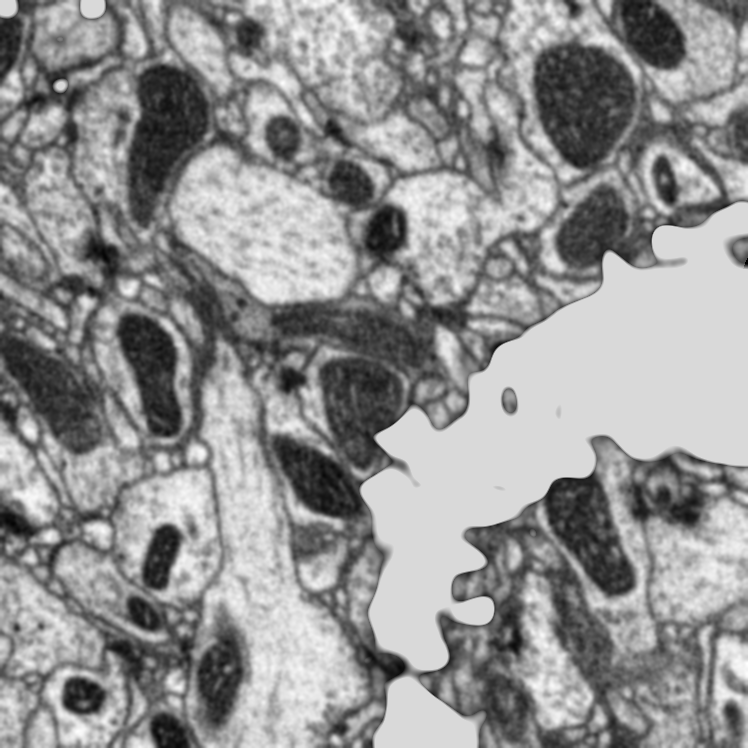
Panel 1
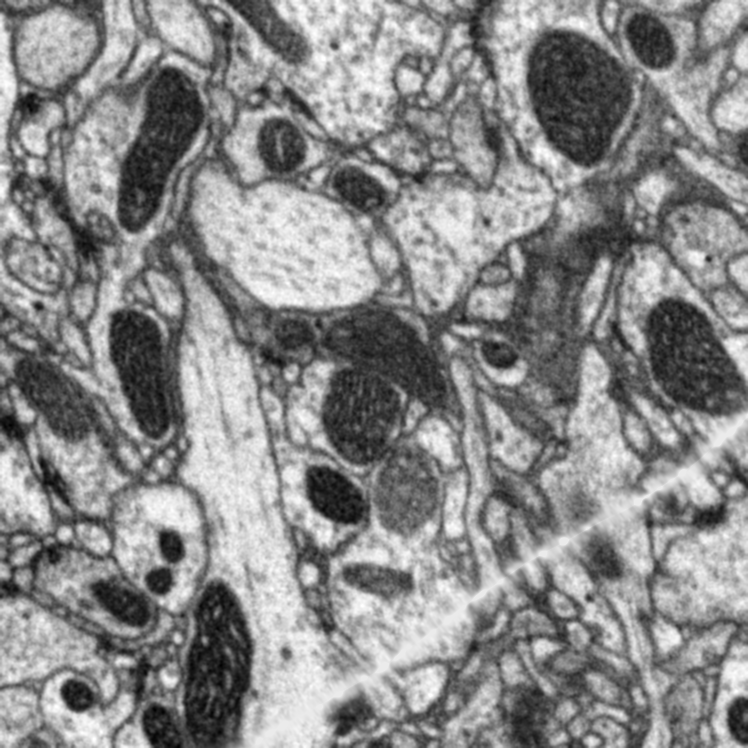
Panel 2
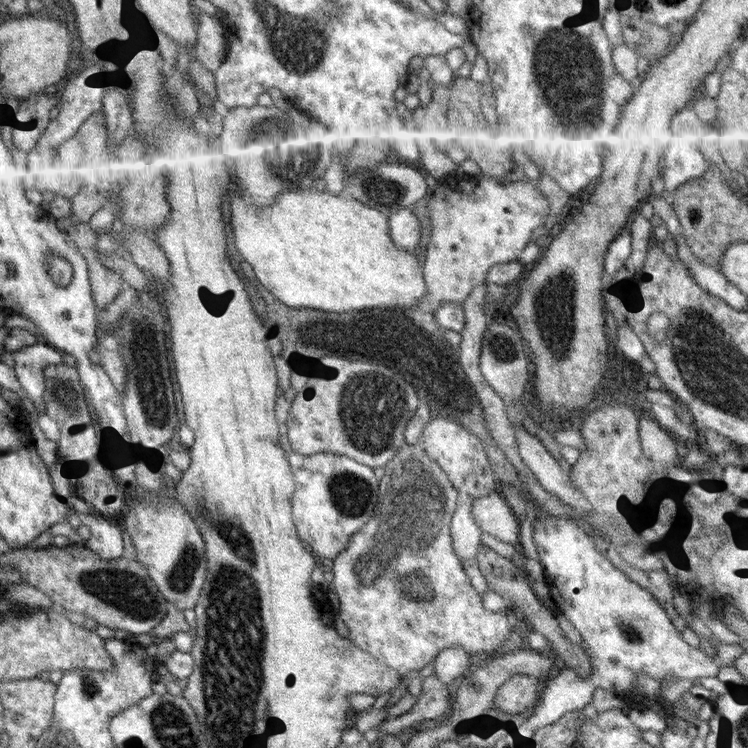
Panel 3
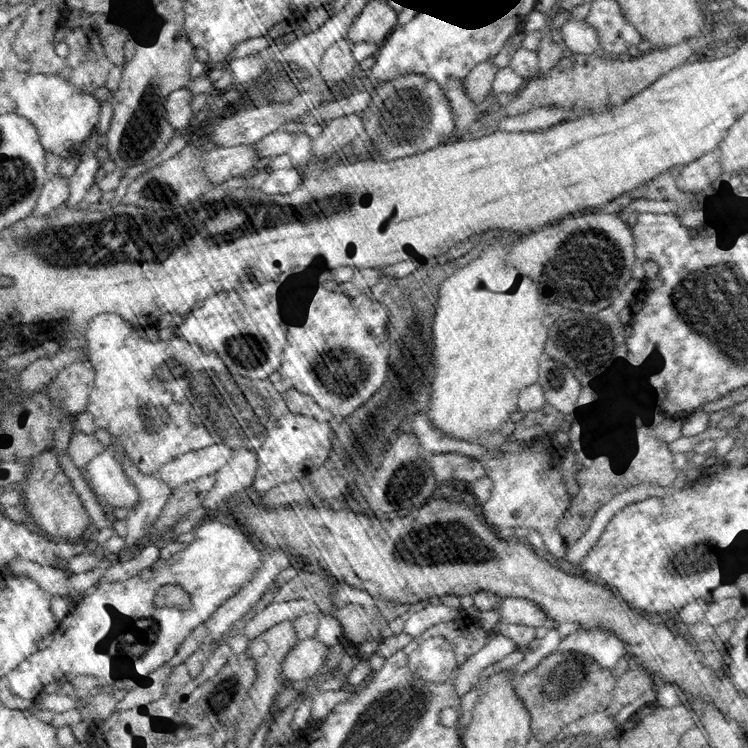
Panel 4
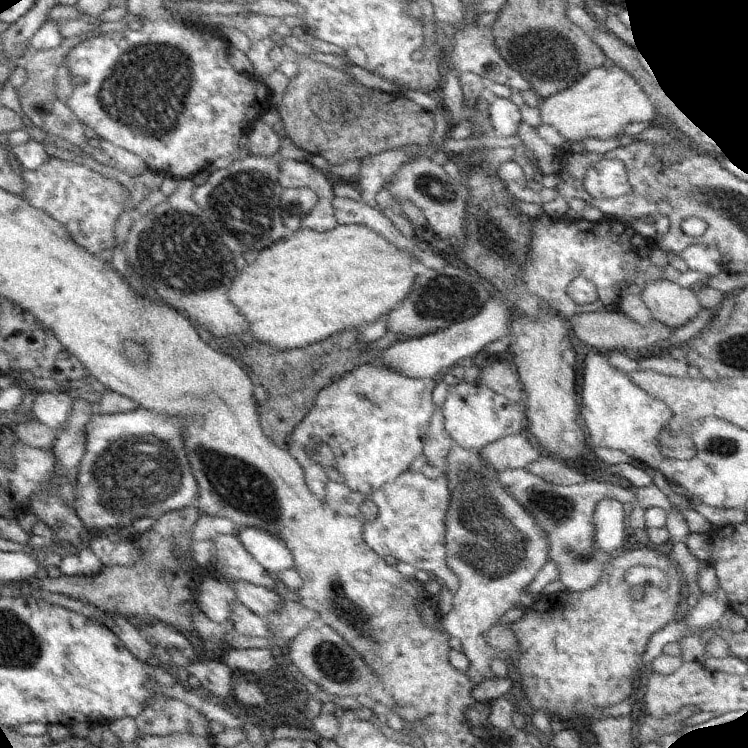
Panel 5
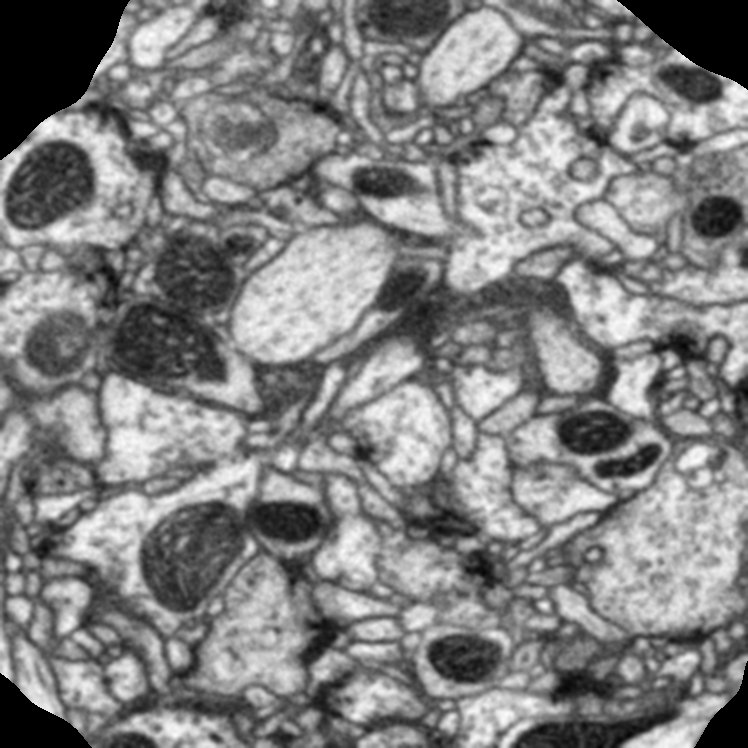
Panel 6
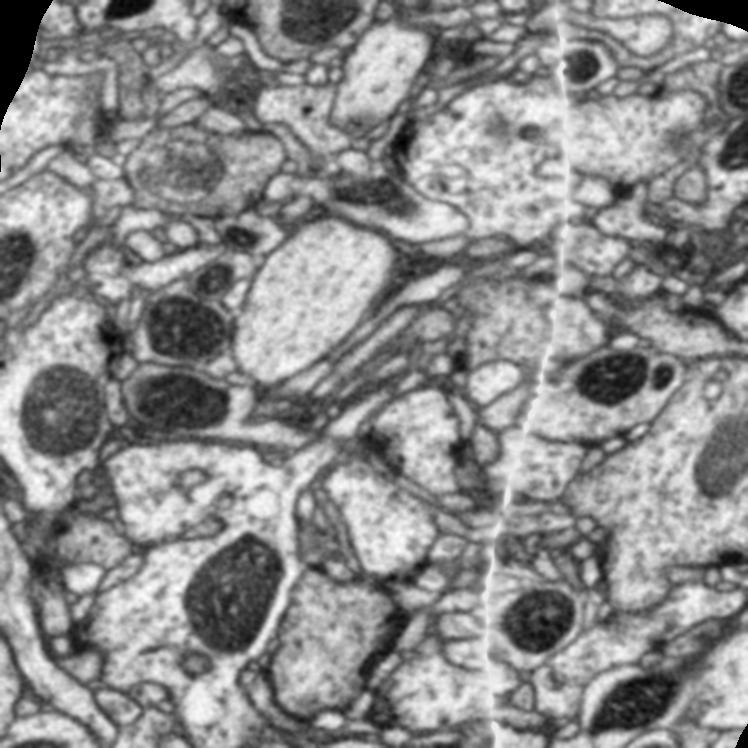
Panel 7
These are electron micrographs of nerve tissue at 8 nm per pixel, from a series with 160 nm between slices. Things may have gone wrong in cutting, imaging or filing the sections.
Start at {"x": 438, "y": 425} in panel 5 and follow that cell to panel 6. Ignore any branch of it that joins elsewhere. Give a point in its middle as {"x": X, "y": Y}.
{"x": 466, "y": 431}

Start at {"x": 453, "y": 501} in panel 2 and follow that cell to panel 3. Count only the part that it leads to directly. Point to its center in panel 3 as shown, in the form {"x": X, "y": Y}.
{"x": 467, "y": 537}

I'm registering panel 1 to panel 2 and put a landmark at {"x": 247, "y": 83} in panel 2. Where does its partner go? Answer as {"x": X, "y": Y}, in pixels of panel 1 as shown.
{"x": 251, "y": 80}

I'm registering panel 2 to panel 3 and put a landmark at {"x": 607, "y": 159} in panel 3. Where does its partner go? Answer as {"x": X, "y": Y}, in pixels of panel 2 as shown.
{"x": 596, "y": 164}

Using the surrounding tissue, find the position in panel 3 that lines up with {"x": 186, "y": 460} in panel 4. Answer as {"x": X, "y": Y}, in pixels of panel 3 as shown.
{"x": 458, "y": 566}

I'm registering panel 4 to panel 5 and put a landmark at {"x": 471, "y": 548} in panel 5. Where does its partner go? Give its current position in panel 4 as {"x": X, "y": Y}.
{"x": 175, "y": 374}

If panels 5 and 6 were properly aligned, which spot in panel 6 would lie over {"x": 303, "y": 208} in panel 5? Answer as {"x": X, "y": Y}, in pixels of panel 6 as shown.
{"x": 247, "y": 246}

